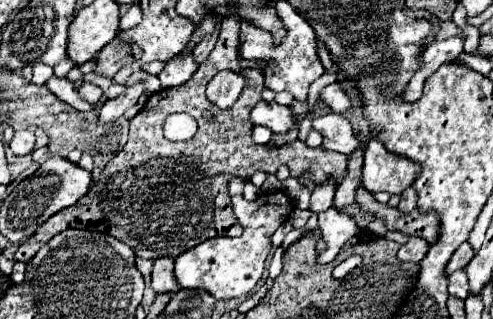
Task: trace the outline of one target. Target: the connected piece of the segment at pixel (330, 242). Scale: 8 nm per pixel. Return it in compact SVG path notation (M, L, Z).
M329 208L329 210L319 214L319 228L323 232L325 250L317 254L317 264L329 264L331 260L335 260L339 250L353 236L359 234L359 228L357 228L355 220L349 214L339 212L335 208Z

